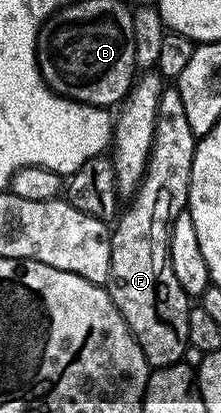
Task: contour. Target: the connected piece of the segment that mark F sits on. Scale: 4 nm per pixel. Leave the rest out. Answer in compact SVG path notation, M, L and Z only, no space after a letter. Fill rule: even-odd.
M165 87L158 102L154 142L144 177L140 179L135 196L131 197L129 204L132 205L129 208L127 205L119 217L120 229L112 232L108 294L153 369L181 363L190 348L190 298L182 286L178 286L178 278L174 278L168 238L176 215L188 206L197 139L194 130L190 130L179 87Z

